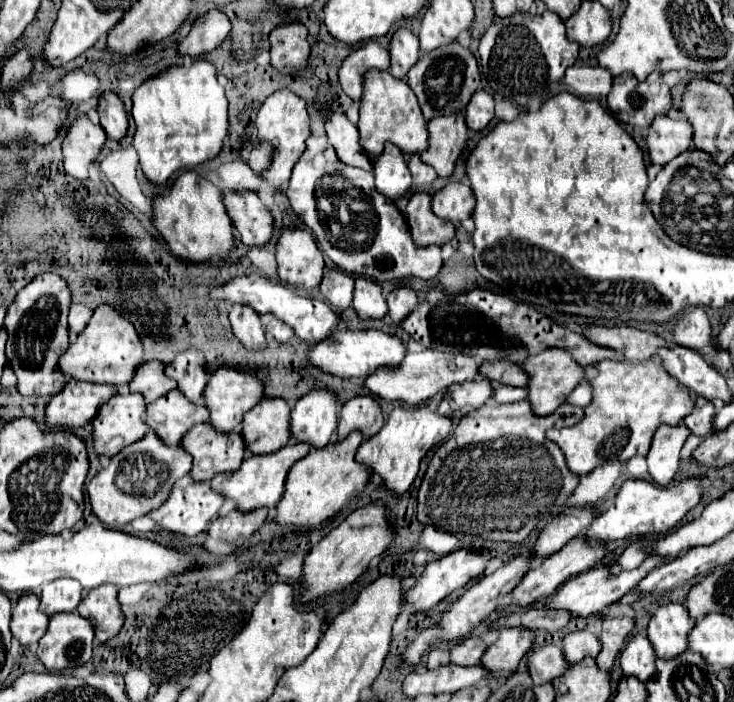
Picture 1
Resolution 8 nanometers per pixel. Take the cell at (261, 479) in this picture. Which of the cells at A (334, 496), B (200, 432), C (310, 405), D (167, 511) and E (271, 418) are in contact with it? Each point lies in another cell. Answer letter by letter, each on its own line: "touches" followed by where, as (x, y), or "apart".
A: touches (288, 473)
B: touches (229, 471)
C: touches (302, 442)
D: touches (216, 491)
E: touches (269, 453)

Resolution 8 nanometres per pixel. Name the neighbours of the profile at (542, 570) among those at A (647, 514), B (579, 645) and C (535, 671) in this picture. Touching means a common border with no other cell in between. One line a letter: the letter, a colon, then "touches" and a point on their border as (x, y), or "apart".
A: touches (593, 543)
B: apart
C: apart

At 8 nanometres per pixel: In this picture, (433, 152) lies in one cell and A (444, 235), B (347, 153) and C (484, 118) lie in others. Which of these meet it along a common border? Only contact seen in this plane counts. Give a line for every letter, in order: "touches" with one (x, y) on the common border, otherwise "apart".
A: apart
B: apart
C: touches (465, 120)

